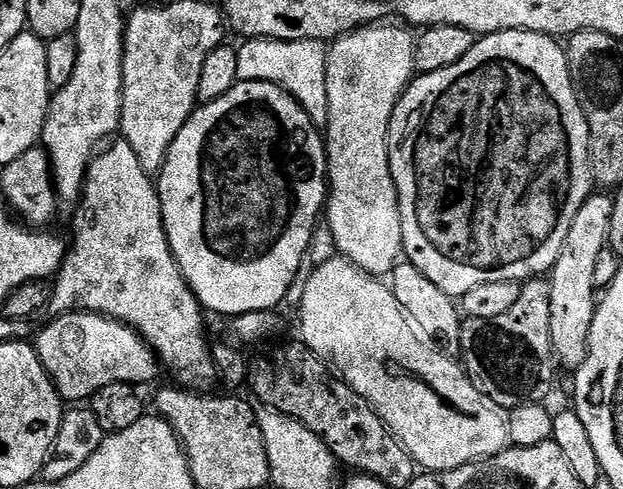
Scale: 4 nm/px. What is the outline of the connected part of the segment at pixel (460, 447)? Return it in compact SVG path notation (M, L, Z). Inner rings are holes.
M380 23L368 25L365 29L359 29L355 33L346 33L330 46L327 59L327 110L329 119L325 126L325 140L327 143L327 175L329 178L329 196L325 206L325 225L331 228L331 237L335 240L335 245L351 261L346 261L343 257L331 257L311 278L307 281L307 286L303 289L303 337L302 344L308 346L313 352L319 354L324 361L333 366L334 372L347 382L349 387L361 391L363 396L368 398L376 411L385 419L385 423L391 428L392 433L398 437L399 442L413 455L416 466L420 470L440 473L441 471L453 471L457 467L465 467L474 461L484 461L487 457L492 457L502 453L508 448L511 436L507 426L508 414L499 408L493 399L489 399L483 394L475 382L467 376L462 364L458 360L450 361L444 350L437 347L436 342L428 334L424 333L423 328L411 316L403 310L401 303L397 303L395 293L390 284L378 281L375 277L370 277L367 273L390 274L396 265L400 264L403 252L403 224L401 223L401 211L399 210L399 192L395 186L394 175L391 173L391 163L389 157L389 127L393 119L393 111L397 103L403 97L403 92L411 84L416 76L415 67L415 45L417 37L410 28L402 27L398 29L392 23Z

